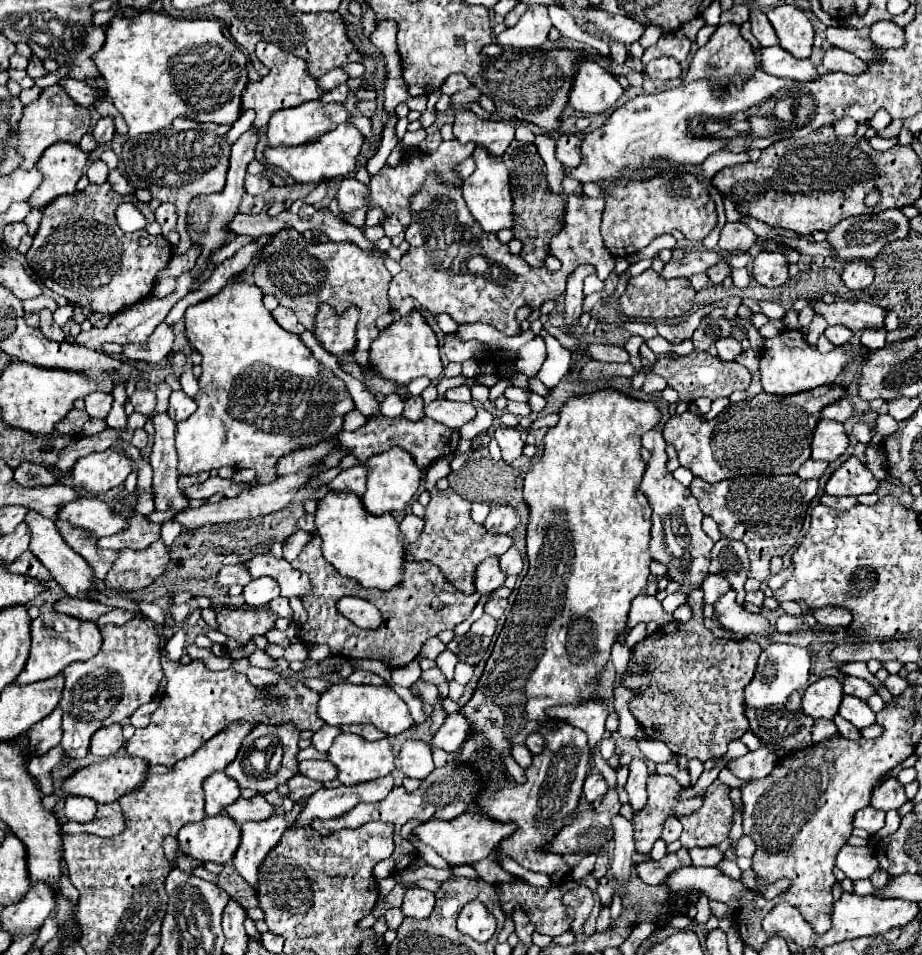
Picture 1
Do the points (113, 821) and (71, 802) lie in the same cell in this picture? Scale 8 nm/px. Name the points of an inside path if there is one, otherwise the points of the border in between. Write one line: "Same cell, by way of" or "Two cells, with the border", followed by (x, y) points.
Two cells, with the border (68, 820), (70, 820), (71, 822), (78, 823), (87, 823), (88, 821), (91, 821), (95, 817), (97, 811), (97, 804)

